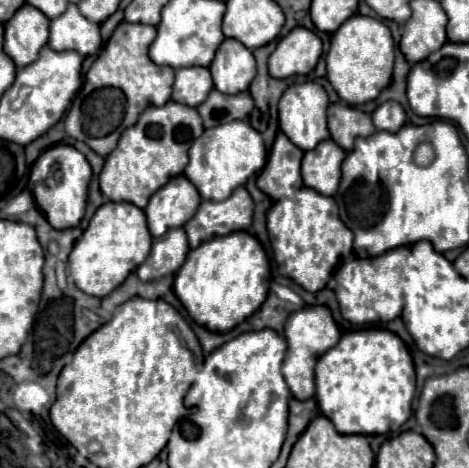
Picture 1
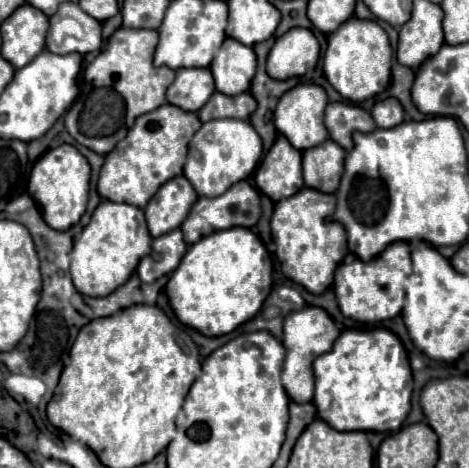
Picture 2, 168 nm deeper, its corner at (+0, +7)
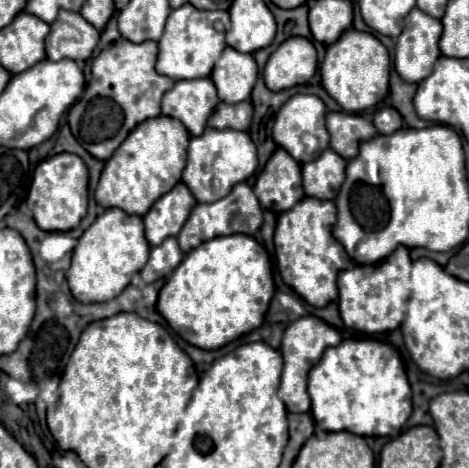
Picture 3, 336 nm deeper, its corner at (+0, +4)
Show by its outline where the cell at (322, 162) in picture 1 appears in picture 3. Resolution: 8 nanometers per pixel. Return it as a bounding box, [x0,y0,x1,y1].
[303,149,345,199]

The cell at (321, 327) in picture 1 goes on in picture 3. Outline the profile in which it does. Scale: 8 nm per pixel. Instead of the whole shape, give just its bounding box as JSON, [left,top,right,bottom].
[279,315,341,413]

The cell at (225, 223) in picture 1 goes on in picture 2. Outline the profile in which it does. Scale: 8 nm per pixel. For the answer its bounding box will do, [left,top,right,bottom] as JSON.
[181,182,261,244]

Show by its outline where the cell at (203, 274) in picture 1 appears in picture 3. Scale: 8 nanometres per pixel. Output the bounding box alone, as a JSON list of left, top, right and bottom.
[157,235,275,351]

